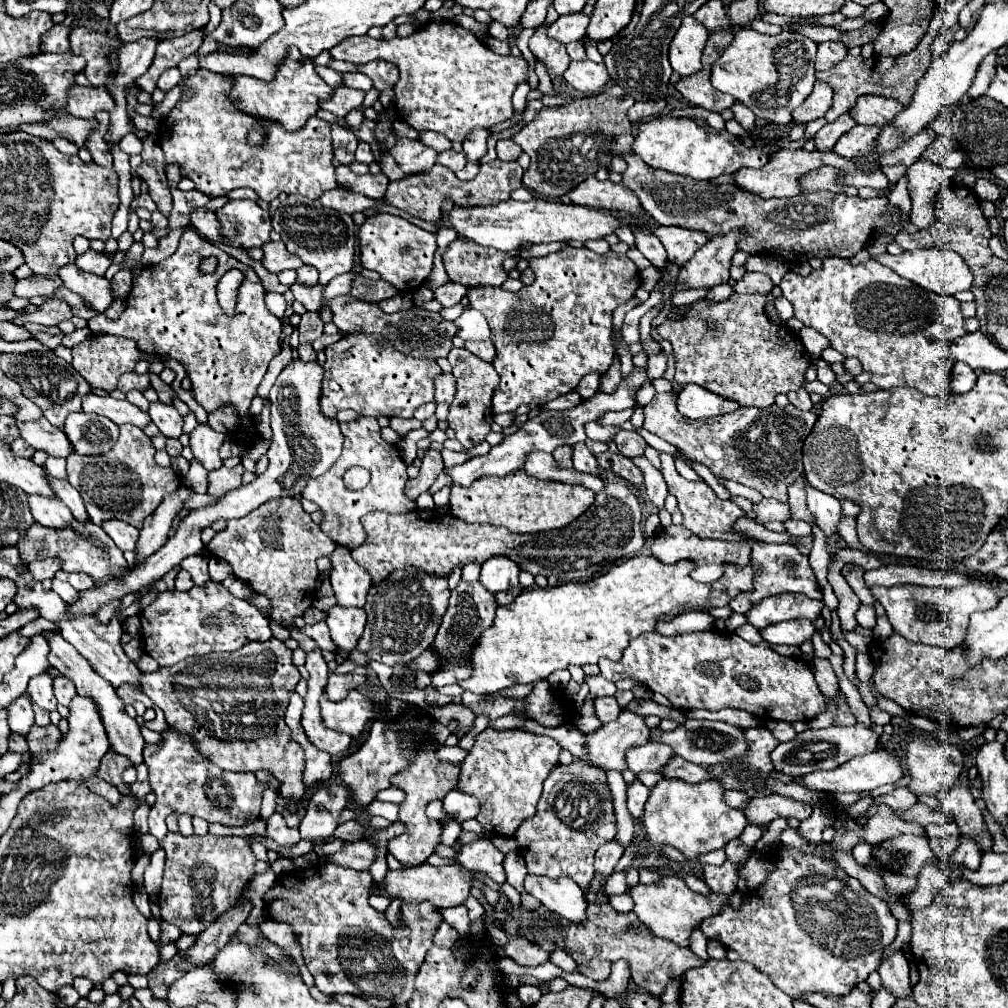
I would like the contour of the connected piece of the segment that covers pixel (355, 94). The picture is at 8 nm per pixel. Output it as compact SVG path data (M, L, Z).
M338 87L330 101L322 101L322 109L332 111L338 117L346 117L352 109L362 107L364 107L364 93L350 87Z

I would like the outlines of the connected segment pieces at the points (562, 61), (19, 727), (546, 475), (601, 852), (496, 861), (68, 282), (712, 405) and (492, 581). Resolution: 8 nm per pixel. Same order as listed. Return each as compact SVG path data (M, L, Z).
M540 25L536 29L536 33L532 35L530 39L530 51L534 53L534 57L544 63L550 79L562 79L562 73L568 69L568 63L570 63L570 57L564 49L564 45L556 39L550 39L546 35L546 27Z
M24 693L8 707L8 727L12 733L26 735L32 725L34 725L34 711L28 693Z
M534 451L528 453L524 467L522 467L530 477L536 479L546 479L546 481L564 481L564 483L574 483L574 485L584 485L588 489L592 489L594 493L600 493L604 489L604 479L594 477L594 475L586 475L586 473L578 473L576 469L562 469L556 465L554 457L550 453L542 453L542 451Z
M614 839L610 843L604 843L600 849L598 849L598 855L596 855L596 873L600 875L600 893L606 897L606 891L604 891L604 885L610 877L610 873L614 873L614 867L618 863L618 859L622 857L624 849L622 845Z
M478 839L468 845L464 845L456 857L456 861L468 869L468 871L478 871L484 873L488 879L502 886L506 881L506 873L502 867L504 853L500 853L490 839Z
M76 263L64 265L62 269L58 269L58 275L62 277L64 285L82 295L84 301L92 303L92 309L98 313L104 313L108 309L108 305L112 303L112 293L110 293L110 281L106 281L104 277L98 275L90 275L82 269L76 267Z
M684 385L678 395L678 411L686 419L708 419L736 411L740 405L736 401L724 399L700 385Z
M490 557L490 561L482 565L480 581L490 593L500 593L518 585L518 573L520 569L510 557Z

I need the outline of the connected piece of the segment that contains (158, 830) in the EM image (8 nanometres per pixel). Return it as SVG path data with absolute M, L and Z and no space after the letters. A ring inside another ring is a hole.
M172 727L166 729L164 743L144 745L144 763L146 763L148 773L150 773L148 783L152 785L152 791L156 793L156 803L154 803L154 807L150 809L150 815L148 815L150 835L154 835L156 839L166 837L166 817L170 813L188 813L192 817L202 817L208 823L220 823L224 827L242 827L248 821L258 819L264 791L268 787L280 787L280 781L276 777L270 777L268 783L260 783L256 779L256 773L252 773L252 771L248 771L248 773L226 773L224 769L210 765L210 761L206 761L206 757L202 757L202 753L198 753L198 749L194 749L194 741L190 741L190 737L182 737L182 733L178 733Z

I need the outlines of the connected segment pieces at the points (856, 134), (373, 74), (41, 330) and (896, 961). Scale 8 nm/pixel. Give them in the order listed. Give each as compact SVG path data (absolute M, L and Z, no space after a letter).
M856 124L854 129L850 129L850 133L844 133L838 139L838 145L834 145L834 151L846 159L864 157L866 153L870 153L870 149L874 149L878 141L878 133L880 133L878 127L864 127Z
M370 61L370 63L360 65L356 71L368 75L374 81L374 87L378 91L386 91L394 87L398 81L398 67L388 61Z
M26 323L26 329L38 339L44 347L56 349L64 337L64 333L58 327L46 327L46 325L36 325L36 323Z
M896 951L888 957L888 961L882 961L878 973L882 977L882 987L888 989L896 999L906 999L912 995L910 967L902 951Z

